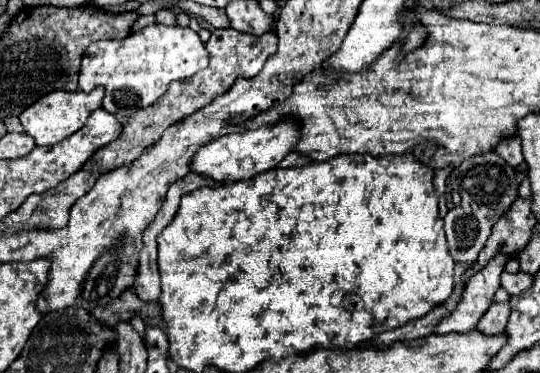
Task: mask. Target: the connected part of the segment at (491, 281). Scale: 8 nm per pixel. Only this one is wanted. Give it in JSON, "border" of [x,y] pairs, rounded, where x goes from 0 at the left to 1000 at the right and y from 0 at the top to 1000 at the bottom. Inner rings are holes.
{"border":[[[915,686],[889,729],[881,729],[863,761],[856,804],[844,820],[844,831],[804,879],[804,895],[878,885],[885,858],[907,826],[919,777],[926,772],[926,735],[937,702],[941,702],[937,686]]]}

